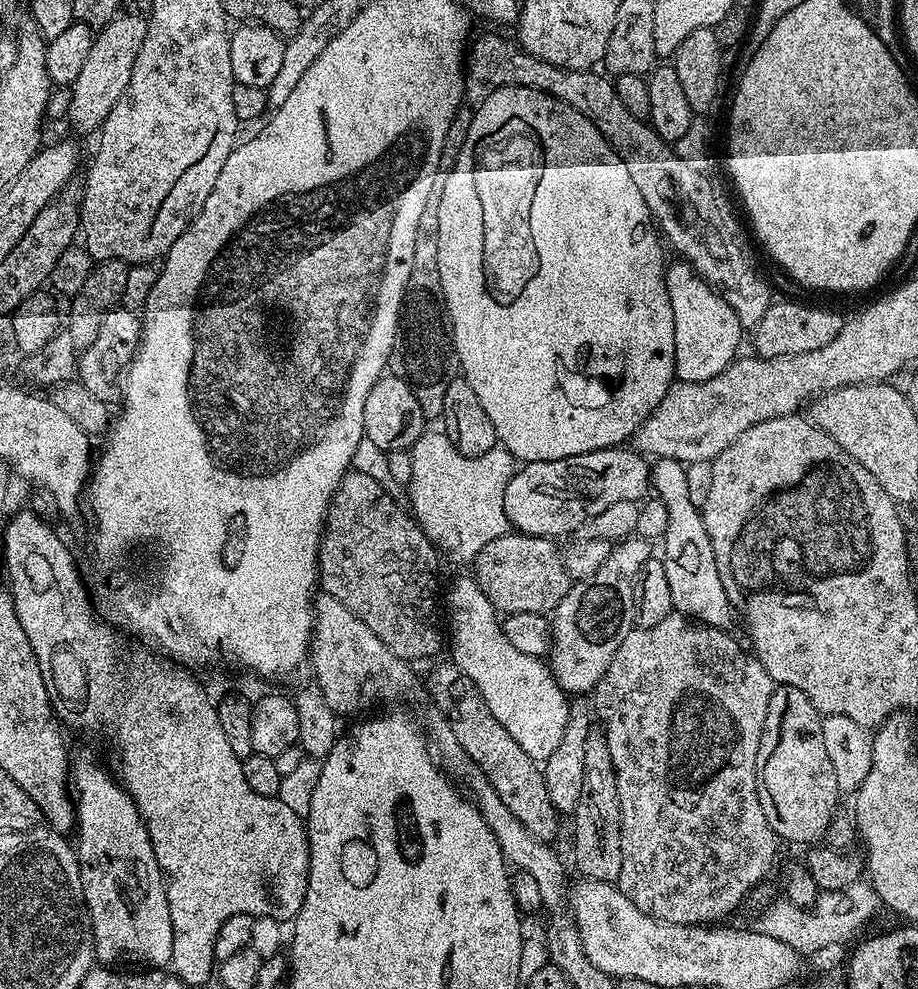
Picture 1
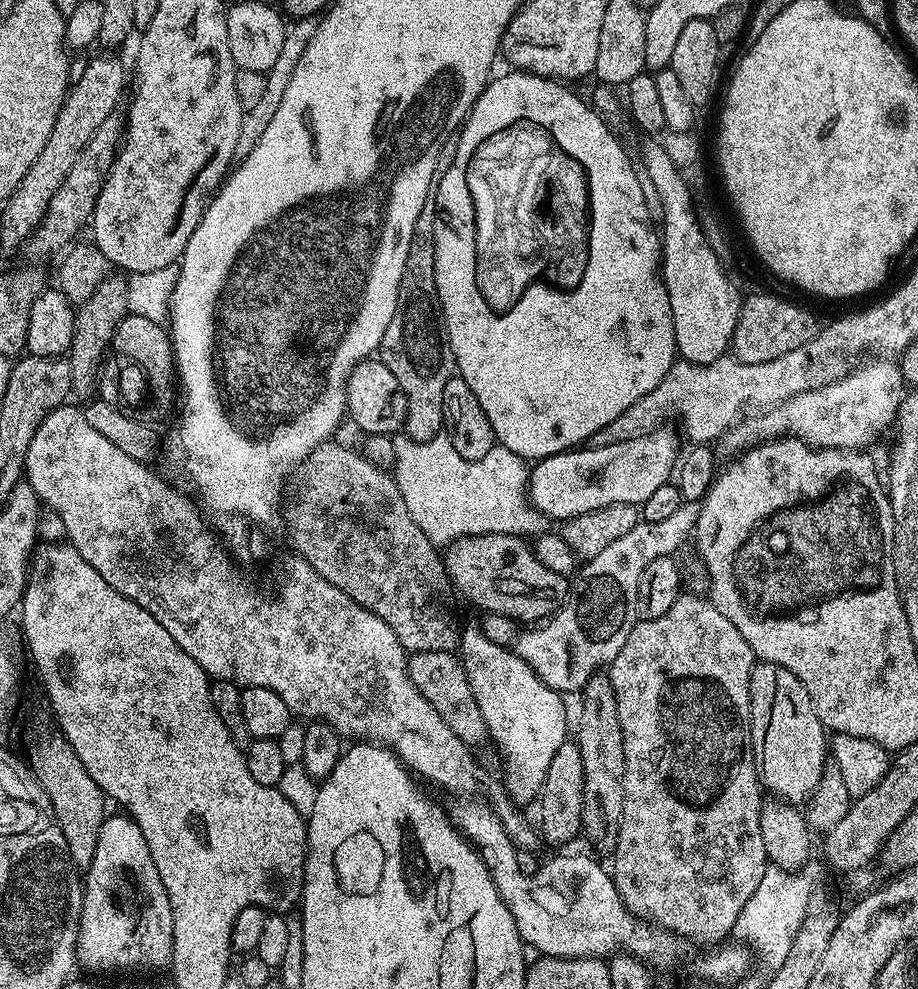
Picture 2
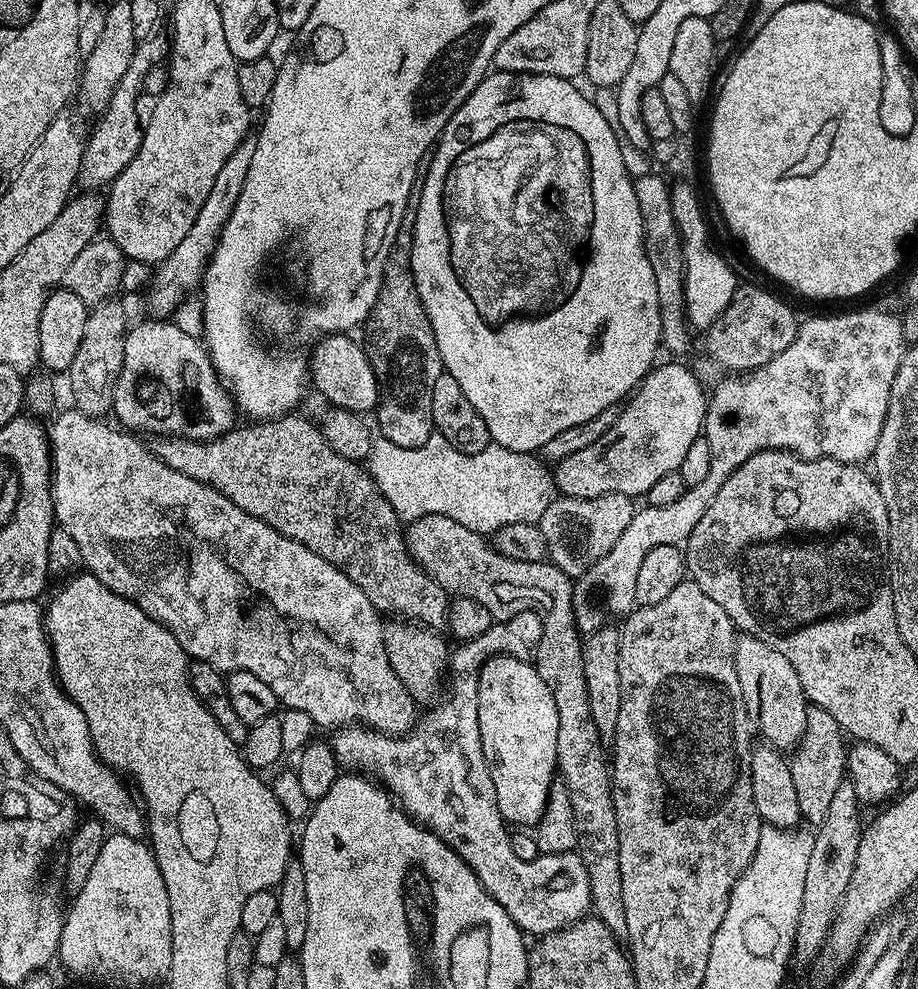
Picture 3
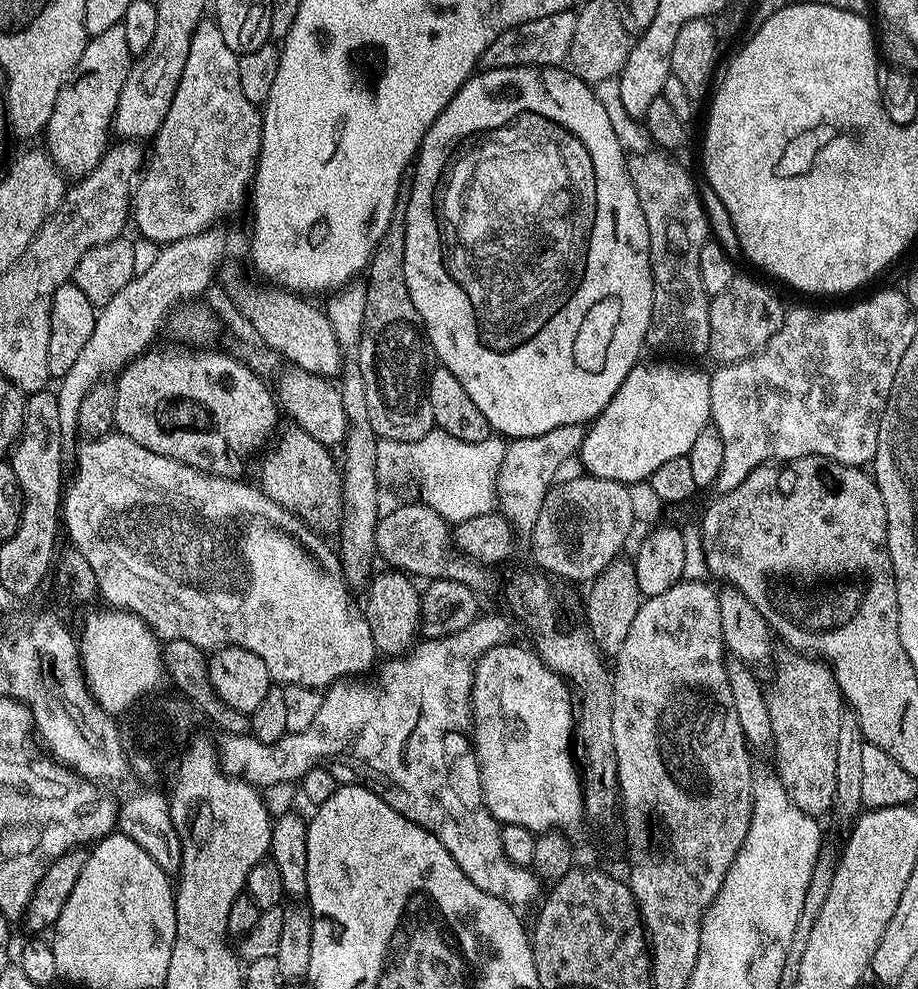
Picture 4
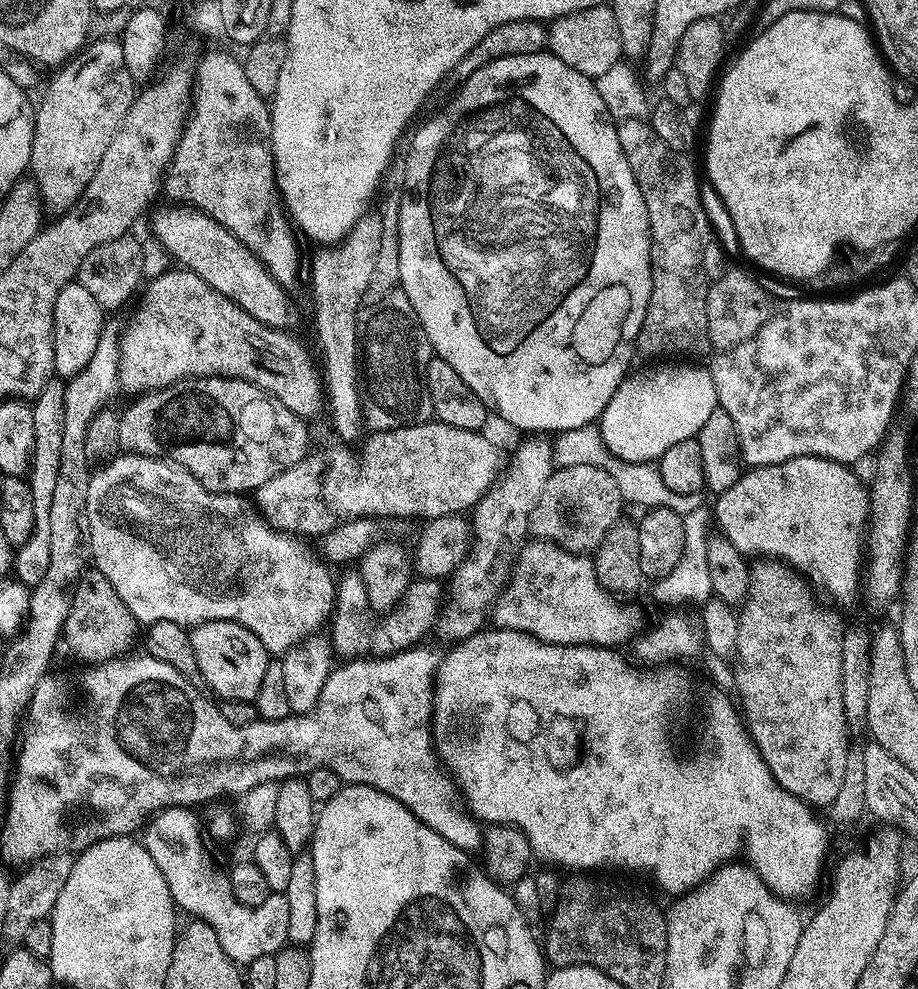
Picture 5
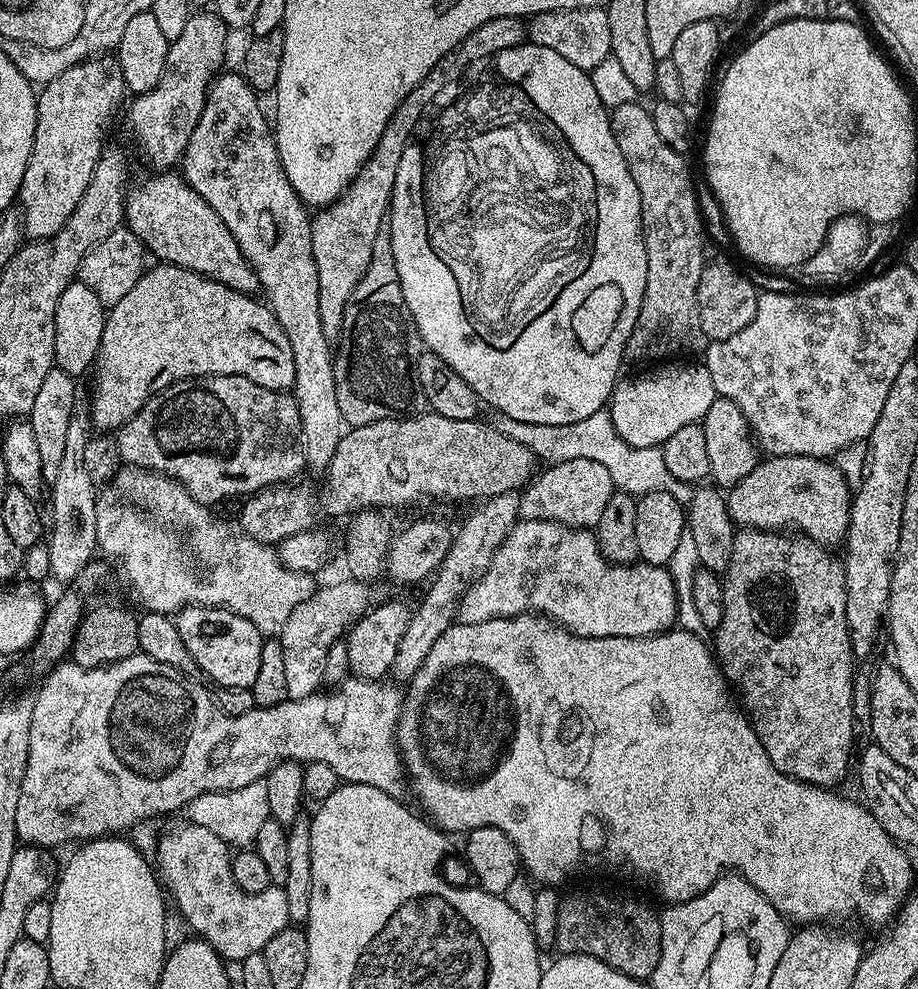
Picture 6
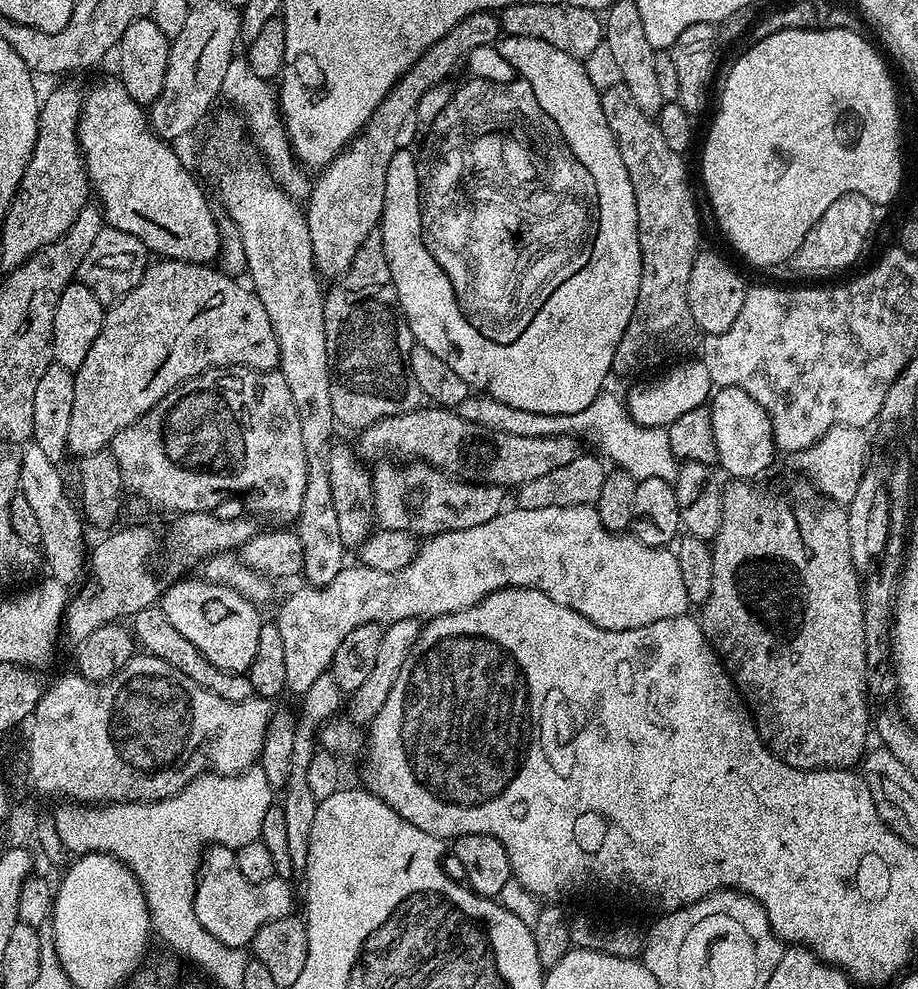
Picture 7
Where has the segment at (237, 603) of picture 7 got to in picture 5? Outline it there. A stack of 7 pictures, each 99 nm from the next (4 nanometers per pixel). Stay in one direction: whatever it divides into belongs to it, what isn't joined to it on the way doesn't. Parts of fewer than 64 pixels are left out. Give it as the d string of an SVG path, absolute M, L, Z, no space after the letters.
M229 620L197 624L191 629L190 635L194 658L198 658L198 670L207 691L220 700L255 701L258 686L262 686L262 677L266 675L266 666L270 659L266 646L262 646L262 642L258 642L258 638L250 634L250 630Z

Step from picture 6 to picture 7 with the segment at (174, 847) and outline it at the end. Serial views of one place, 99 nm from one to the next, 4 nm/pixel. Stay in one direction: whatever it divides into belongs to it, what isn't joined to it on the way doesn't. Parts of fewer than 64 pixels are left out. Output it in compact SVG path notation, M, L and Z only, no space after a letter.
M213 844L200 861L194 894L194 914L198 914L202 928L210 930L210 934L214 934L218 942L247 949L254 934L258 934L258 930L266 926L266 922L274 922L293 911L292 886L289 881L279 878L257 884L246 882L246 878L242 878L242 870L238 870L235 851L221 844Z

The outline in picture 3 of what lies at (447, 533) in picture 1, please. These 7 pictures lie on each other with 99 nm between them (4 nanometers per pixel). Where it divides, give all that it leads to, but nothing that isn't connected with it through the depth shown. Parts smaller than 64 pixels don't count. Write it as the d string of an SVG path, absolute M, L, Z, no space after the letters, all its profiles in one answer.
M434 434L417 448L394 446L394 442L377 439L368 455L366 470L378 490L382 490L386 502L394 506L401 521L411 522L426 514L442 514L481 534L495 534L502 526L510 526L514 522L539 524L542 514L546 514L546 506L550 506L558 494L553 473L543 459L527 452L506 450L493 443L488 444L486 450L468 456L450 446L450 442L439 434Z

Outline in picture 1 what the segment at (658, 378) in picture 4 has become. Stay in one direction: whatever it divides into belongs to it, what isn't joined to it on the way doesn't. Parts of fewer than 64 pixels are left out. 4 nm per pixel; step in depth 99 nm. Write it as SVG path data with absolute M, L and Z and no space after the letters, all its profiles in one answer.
M628 446L603 448L586 454L574 454L561 460L529 460L517 467L510 478L504 495L504 509L508 523L517 533L525 536L561 538L575 528L587 525L602 510L614 506L614 502L639 501L640 495L650 488L650 464L641 453Z

